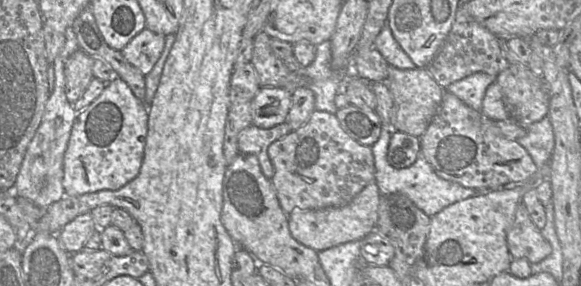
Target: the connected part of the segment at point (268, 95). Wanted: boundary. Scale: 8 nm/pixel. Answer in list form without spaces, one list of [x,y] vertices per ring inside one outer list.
[[[262,87],[252,100],[252,124],[269,129],[287,119],[292,102],[292,91],[284,88]]]

